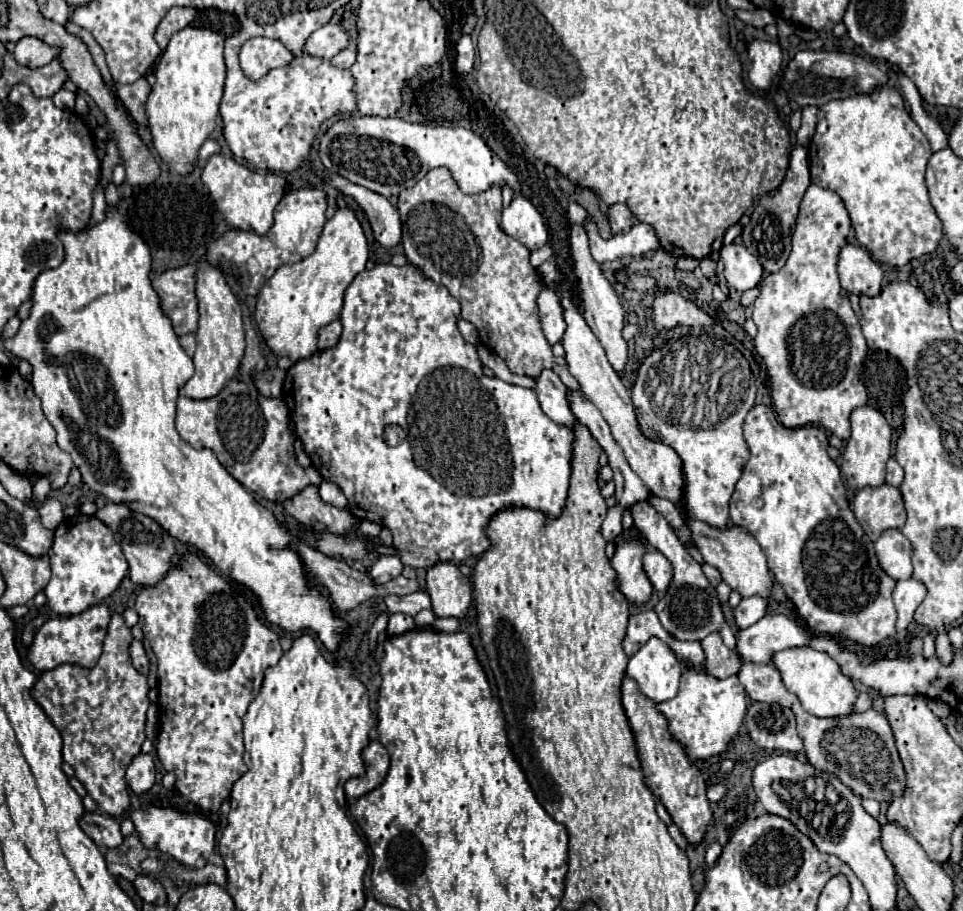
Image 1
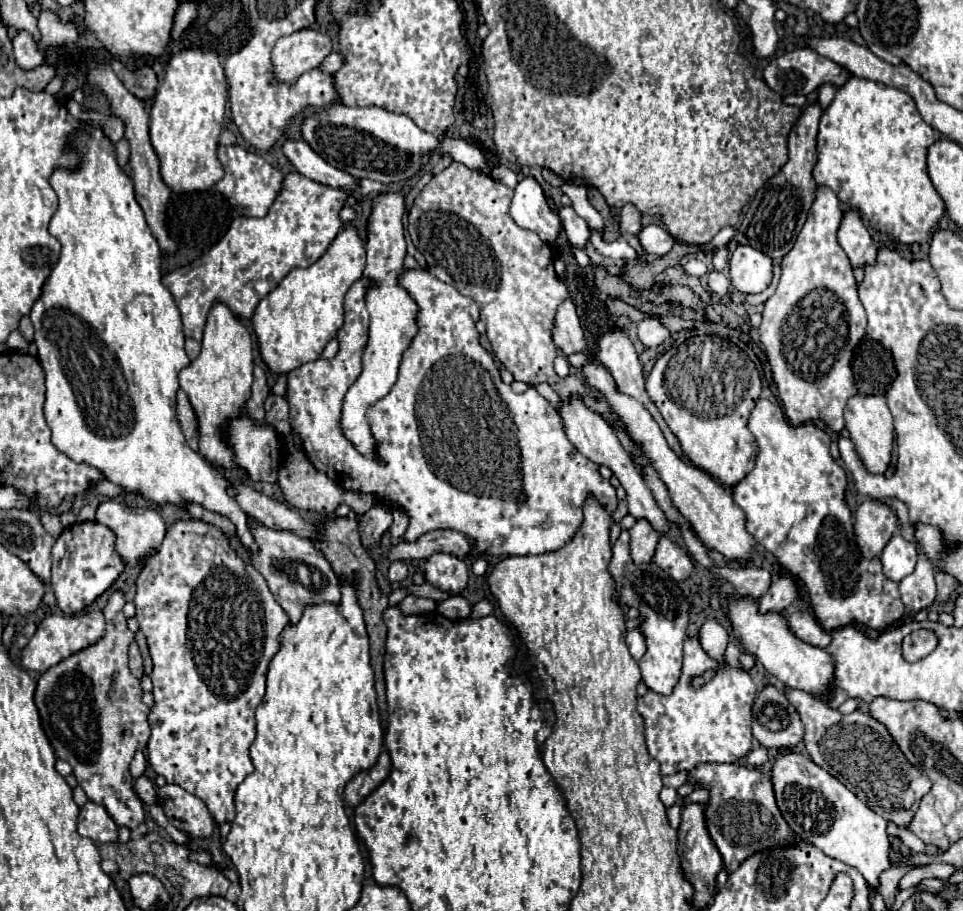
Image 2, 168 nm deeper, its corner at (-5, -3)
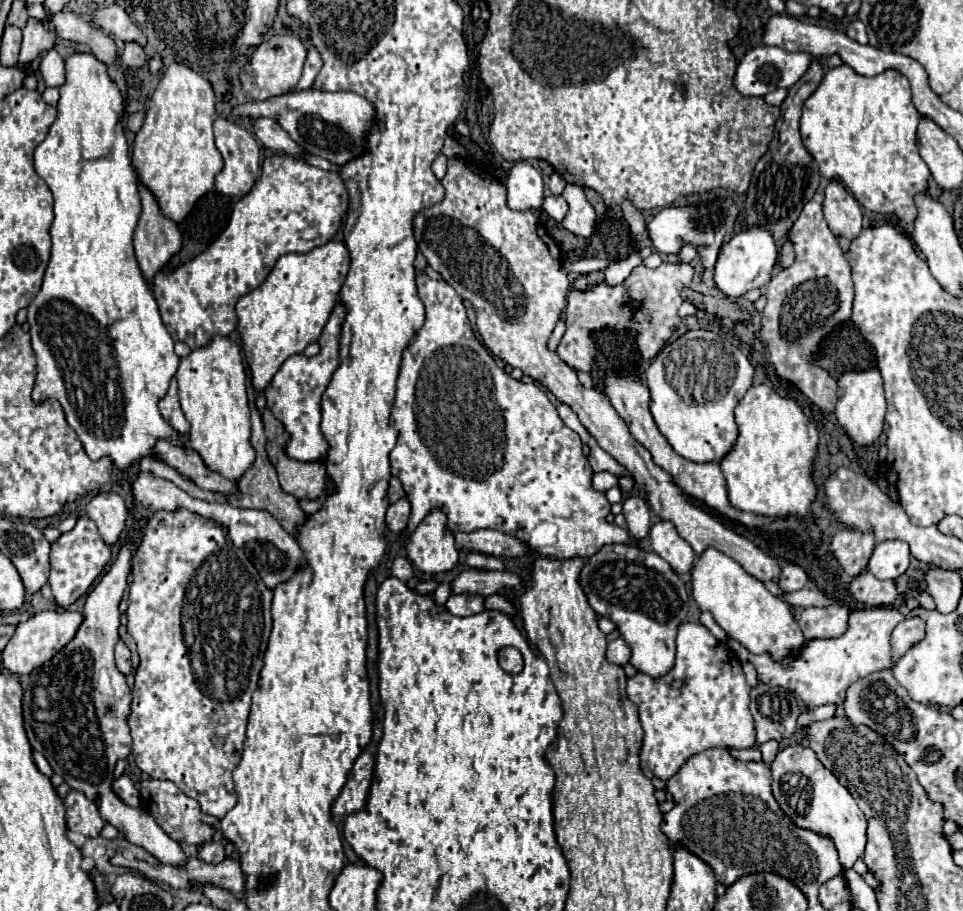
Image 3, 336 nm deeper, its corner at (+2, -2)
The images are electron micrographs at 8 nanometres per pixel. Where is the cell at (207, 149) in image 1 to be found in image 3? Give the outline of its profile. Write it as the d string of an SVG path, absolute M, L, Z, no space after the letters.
M312 89L286 93L258 103L244 103L230 113L228 121L236 121L248 115L254 115L254 117L262 115L262 117L274 119L306 153L328 159L340 167L362 157L368 151L366 139L378 121L374 105L362 95L348 93L348 91L324 93L324 91L312 91Z

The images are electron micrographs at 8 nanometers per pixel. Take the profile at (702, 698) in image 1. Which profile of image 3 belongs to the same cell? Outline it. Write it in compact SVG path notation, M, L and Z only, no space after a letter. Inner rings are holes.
M682 623L678 627L678 637L676 637L676 665L674 669L658 681L648 679L648 675L636 673L636 677L628 679L626 693L632 703L638 705L640 711L640 721L644 729L644 745L640 753L640 765L642 769L648 769L654 773L654 777L668 781L688 759L688 755L694 755L696 751L712 749L712 747L722 747L722 749L750 749L756 743L756 733L754 733L754 719L748 711L748 697L750 685L744 679L742 667L738 657L726 649L704 625L700 623ZM682 679L684 687L674 689L672 681Z

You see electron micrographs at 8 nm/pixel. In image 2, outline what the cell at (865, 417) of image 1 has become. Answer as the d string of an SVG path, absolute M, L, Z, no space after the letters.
M855 394L847 400L845 408L845 428L851 434L851 440L865 464L873 474L883 474L891 460L893 450L893 416L887 408L883 394Z

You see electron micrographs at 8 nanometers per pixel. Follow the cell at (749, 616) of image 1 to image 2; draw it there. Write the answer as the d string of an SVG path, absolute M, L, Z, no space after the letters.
M781 576L771 584L769 592L759 598L761 612L783 612L797 596L797 582L791 576Z

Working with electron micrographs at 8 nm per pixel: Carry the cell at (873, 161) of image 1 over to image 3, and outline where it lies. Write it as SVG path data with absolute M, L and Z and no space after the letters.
M848 65L828 69L820 87L804 103L800 133L804 147L814 157L820 167L820 175L828 181L840 181L854 199L872 213L886 219L896 219L900 223L914 223L918 207L914 197L918 193L928 193L930 171L918 155L916 129L920 115L910 99L910 83L896 71L884 71L876 77L856 75Z

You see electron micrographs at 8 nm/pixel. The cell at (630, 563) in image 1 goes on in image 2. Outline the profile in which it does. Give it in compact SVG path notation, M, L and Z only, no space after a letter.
M639 518L629 532L631 532L631 556L633 556L633 560L637 564L649 562L655 554L655 548L657 548L661 534L655 532L655 528L651 528L651 524L643 518Z

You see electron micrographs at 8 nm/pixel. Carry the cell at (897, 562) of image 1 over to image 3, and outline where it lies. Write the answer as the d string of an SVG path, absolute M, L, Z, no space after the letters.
M882 541L874 547L868 571L872 571L876 579L898 579L902 573L906 573L908 565L910 565L908 543Z

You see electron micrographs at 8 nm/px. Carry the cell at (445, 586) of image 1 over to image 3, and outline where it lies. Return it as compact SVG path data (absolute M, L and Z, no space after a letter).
M432 511L406 539L406 551L416 569L430 577L452 571L458 565L458 549L440 511Z

